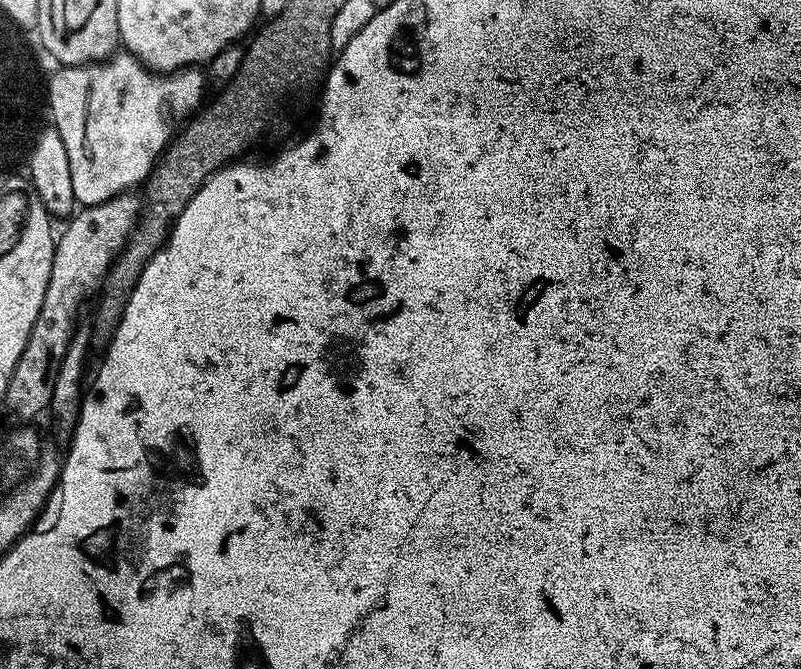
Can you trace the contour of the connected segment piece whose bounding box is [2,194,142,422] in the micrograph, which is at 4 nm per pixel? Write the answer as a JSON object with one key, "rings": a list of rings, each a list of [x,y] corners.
{"rings":[[[136,194],[115,196],[99,205],[100,229],[88,236],[88,224],[96,220],[97,209],[92,206],[77,211],[67,221],[64,233],[59,233],[55,241],[56,249],[52,255],[50,266],[50,282],[46,286],[46,294],[42,298],[42,306],[38,310],[38,318],[24,343],[22,354],[18,358],[18,366],[14,366],[8,389],[3,392],[4,404],[17,416],[17,421],[32,422],[40,411],[47,409],[52,403],[52,377],[62,362],[62,354],[66,354],[66,346],[70,342],[72,332],[78,326],[76,315],[88,295],[99,289],[108,267],[115,261],[116,255],[124,249],[124,243],[136,227],[136,221],[142,211],[141,197]]]}

